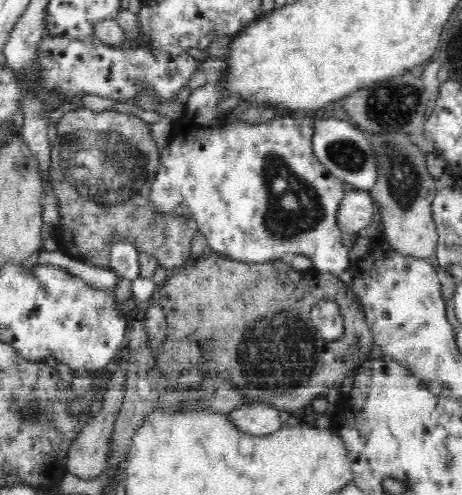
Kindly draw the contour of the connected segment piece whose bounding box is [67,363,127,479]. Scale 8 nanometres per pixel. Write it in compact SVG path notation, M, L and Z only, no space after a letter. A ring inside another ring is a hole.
M127 364L112 367L113 375L107 383L106 392L102 396L102 408L94 418L80 431L75 441L68 447L67 472L82 479L98 477L106 469L106 457L108 456L108 444L115 425L117 414L123 404L126 392Z

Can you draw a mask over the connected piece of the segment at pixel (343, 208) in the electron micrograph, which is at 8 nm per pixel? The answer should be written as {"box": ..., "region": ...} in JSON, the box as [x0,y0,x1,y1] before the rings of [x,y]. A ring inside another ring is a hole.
{"box":[337,191,374,237],"region":[[[346,191],[337,210],[337,226],[356,237],[372,222],[374,201],[369,191]]]}

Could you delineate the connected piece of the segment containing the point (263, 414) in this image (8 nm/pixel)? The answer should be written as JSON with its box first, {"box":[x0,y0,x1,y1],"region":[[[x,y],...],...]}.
{"box":[229,403,280,435],"region":[[[266,403],[242,405],[229,412],[231,422],[246,434],[267,435],[280,430],[280,414],[276,407]]]}

